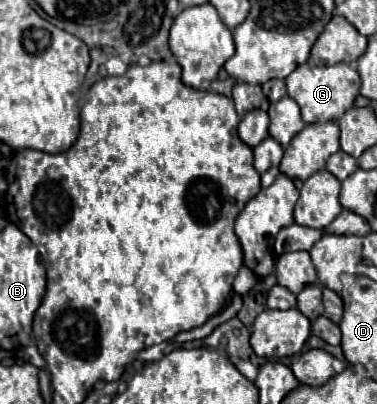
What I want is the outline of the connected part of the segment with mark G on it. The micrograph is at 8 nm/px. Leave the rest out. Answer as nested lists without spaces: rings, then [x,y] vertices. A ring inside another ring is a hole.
[[[313,63],[299,65],[287,79],[287,91],[289,97],[297,101],[301,107],[301,117],[305,123],[317,123],[317,121],[337,121],[349,107],[353,107],[355,97],[359,95],[361,79],[359,73],[349,67],[347,63],[337,63],[329,67],[317,67]]]

